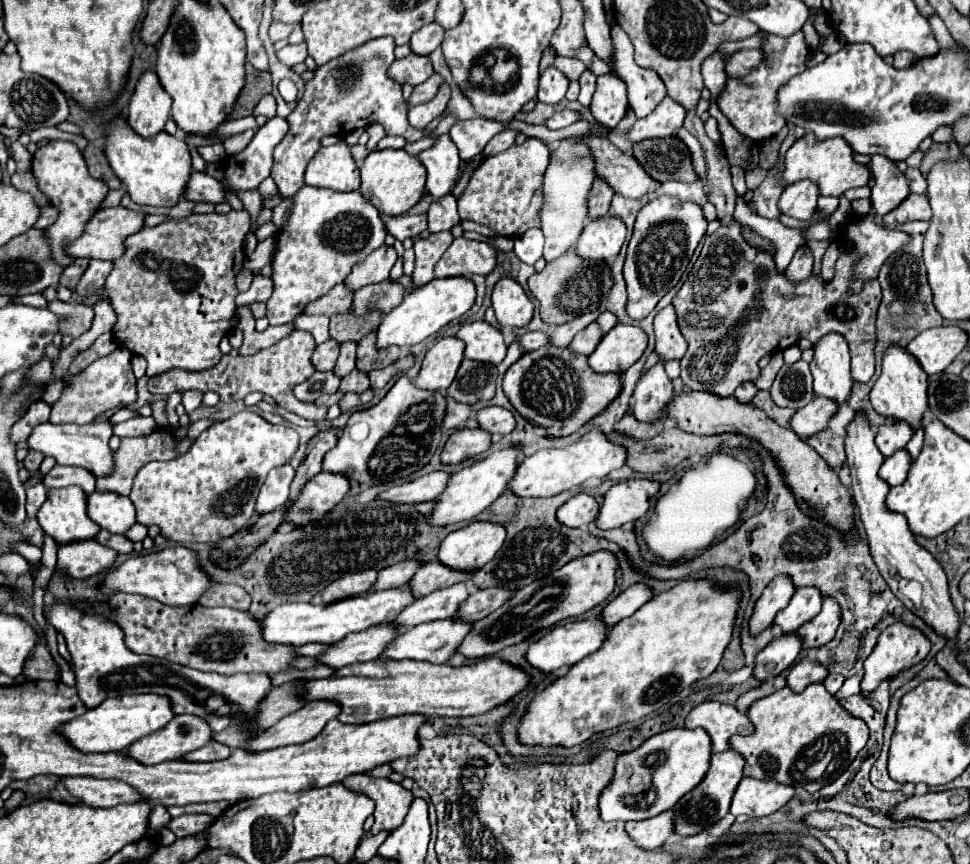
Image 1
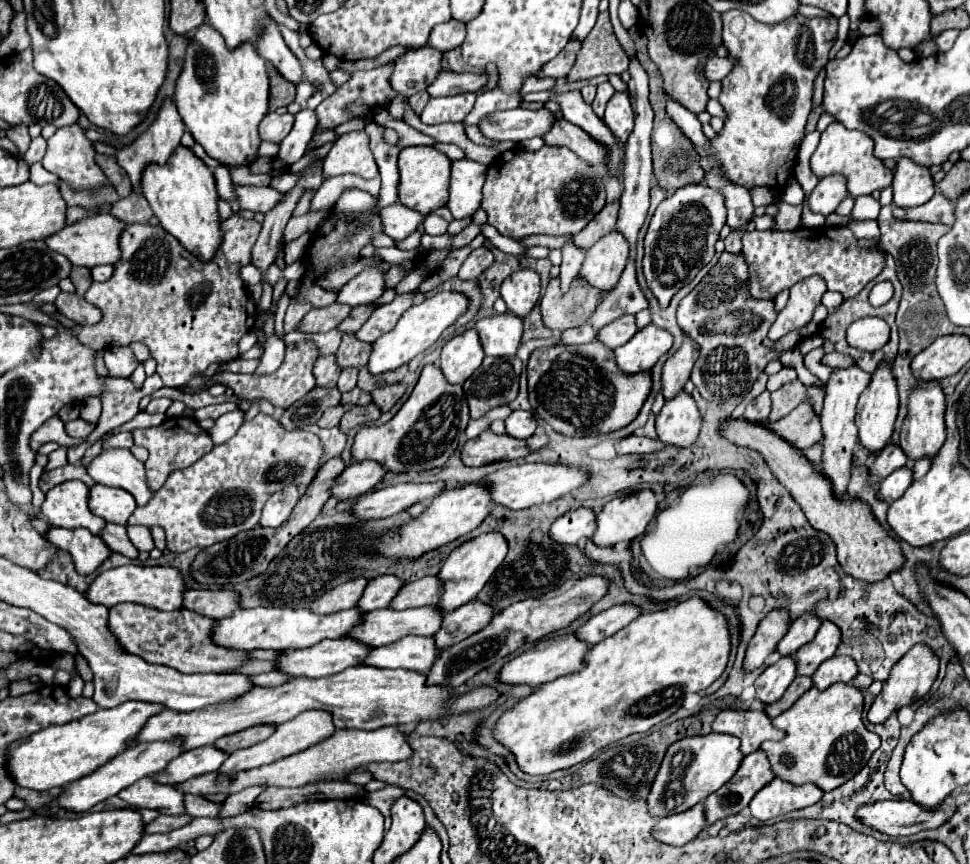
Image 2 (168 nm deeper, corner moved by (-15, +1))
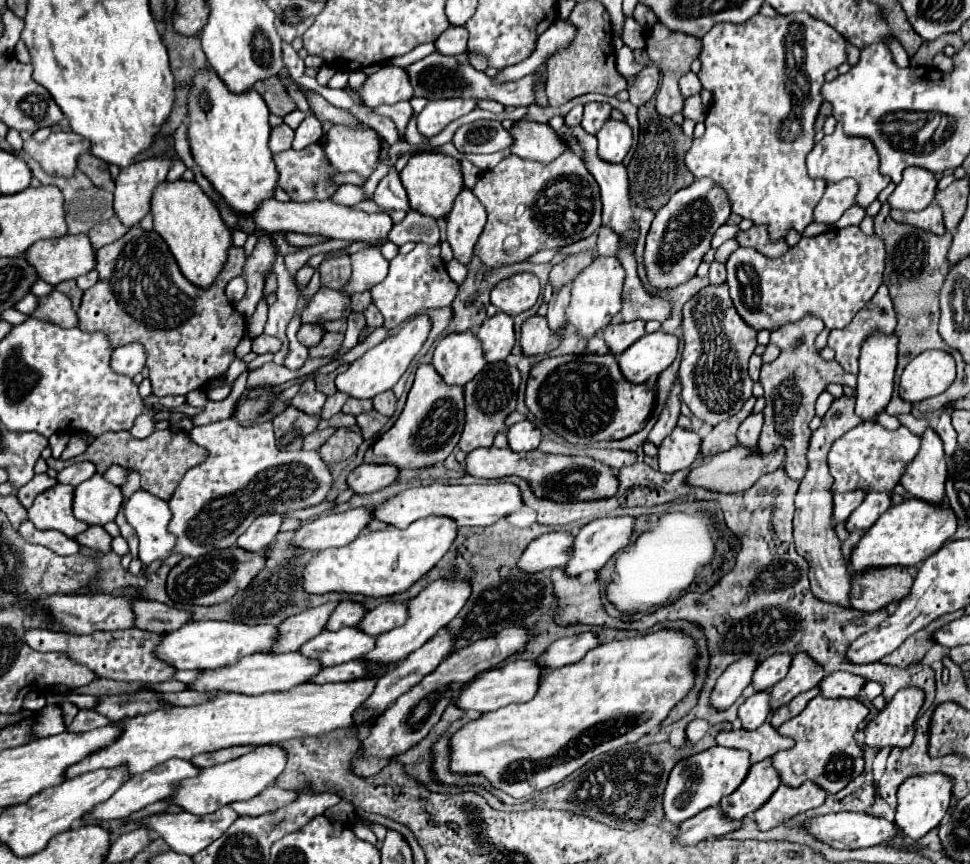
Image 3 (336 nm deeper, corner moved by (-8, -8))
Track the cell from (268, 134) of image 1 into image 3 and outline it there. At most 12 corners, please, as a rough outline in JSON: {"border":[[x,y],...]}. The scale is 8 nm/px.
{"border":[[315,115],[297,127],[293,149],[305,149],[323,139],[321,121]]}

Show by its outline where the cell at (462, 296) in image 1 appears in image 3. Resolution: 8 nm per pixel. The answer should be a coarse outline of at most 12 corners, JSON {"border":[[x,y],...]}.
{"border":[[407,321],[339,373],[353,399],[393,389],[423,347],[431,323]]}

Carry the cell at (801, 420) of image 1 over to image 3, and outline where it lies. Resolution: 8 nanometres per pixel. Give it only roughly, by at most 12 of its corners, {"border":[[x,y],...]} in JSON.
{"border":[[741,445],[705,459],[689,487],[739,493],[779,469],[783,449]]}

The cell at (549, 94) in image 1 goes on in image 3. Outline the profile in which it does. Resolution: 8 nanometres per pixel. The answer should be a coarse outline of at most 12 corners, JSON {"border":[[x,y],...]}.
{"border":[[571,129],[601,187],[603,225],[637,245],[639,223],[627,169],[597,157],[595,135]]}

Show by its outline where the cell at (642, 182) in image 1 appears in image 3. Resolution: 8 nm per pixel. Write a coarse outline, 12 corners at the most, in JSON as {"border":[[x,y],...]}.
{"border":[[515,121],[511,153],[547,163],[567,151],[549,125]]}

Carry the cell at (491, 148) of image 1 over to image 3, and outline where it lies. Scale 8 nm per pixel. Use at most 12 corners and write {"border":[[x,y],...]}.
{"border":[[601,227],[597,253],[617,255],[619,237]]}

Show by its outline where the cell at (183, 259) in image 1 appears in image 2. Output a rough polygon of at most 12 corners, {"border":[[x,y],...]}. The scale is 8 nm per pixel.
{"border":[[222,220],[208,262],[130,224],[84,300],[92,350],[142,342],[164,386],[238,358],[256,306],[256,220]]}

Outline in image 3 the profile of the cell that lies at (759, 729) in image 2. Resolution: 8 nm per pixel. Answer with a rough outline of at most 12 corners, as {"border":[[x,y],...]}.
{"border":[[771,723],[717,735],[717,745],[745,749],[759,763],[795,745]]}

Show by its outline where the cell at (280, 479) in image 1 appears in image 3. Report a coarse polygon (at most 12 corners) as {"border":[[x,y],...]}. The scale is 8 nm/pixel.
{"border":[[257,517],[237,539],[245,551],[263,551],[279,533],[283,517]]}

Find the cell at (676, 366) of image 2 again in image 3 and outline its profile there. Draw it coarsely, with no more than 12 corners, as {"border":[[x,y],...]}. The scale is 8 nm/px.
{"border":[[681,383],[671,389],[671,397],[655,423],[649,441],[659,447],[675,429]]}

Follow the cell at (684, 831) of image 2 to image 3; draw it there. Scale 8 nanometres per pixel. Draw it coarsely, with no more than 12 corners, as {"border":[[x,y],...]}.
{"border":[[721,807],[705,809],[679,825],[679,841],[695,845],[741,829]]}

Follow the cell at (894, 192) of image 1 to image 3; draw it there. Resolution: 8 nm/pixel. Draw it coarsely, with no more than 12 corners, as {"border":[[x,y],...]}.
{"border":[[921,167],[903,171],[889,197],[893,209],[933,203],[937,179]]}

